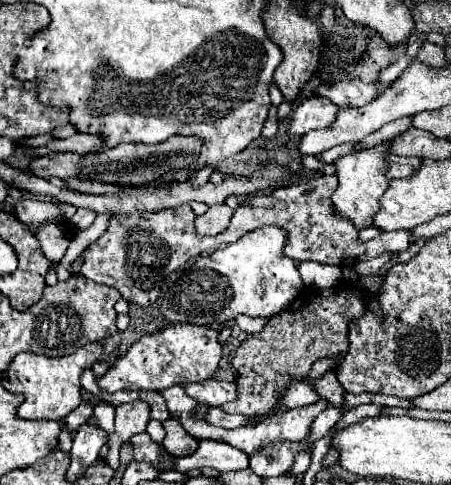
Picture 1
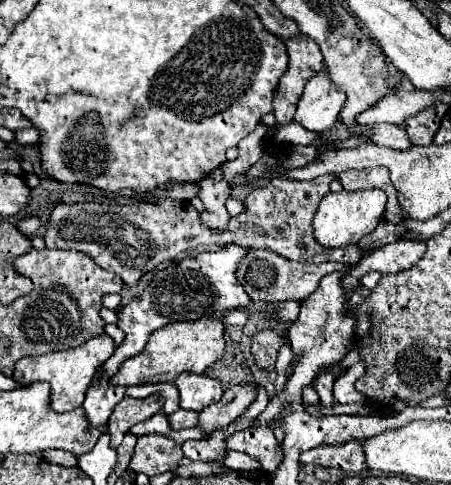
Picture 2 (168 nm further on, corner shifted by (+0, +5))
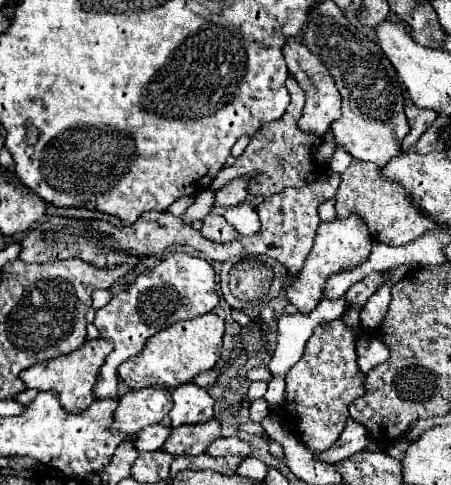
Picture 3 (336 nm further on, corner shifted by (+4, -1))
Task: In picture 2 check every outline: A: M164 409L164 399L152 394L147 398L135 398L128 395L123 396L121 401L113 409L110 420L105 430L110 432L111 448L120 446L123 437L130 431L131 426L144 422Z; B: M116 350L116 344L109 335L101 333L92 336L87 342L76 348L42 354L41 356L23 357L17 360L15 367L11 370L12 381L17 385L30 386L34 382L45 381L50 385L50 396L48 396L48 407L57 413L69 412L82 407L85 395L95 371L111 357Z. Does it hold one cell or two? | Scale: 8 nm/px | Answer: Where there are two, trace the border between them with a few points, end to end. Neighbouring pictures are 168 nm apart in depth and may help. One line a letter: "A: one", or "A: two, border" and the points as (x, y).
A: one
B: one

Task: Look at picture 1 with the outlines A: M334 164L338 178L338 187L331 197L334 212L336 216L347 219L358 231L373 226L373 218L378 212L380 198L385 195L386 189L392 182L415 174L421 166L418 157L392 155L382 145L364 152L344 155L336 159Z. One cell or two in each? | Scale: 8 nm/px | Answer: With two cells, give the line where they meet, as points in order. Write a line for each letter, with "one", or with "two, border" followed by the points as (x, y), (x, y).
A: two, border (390, 155), (385, 159), (385, 176), (391, 182)

